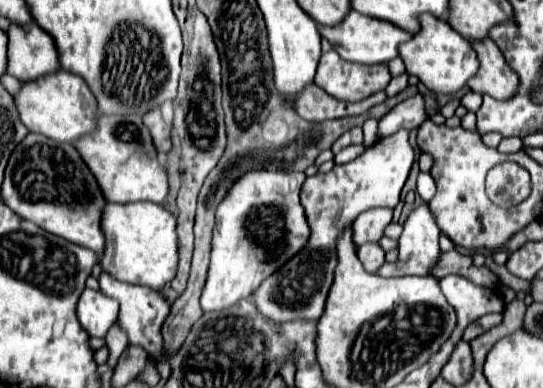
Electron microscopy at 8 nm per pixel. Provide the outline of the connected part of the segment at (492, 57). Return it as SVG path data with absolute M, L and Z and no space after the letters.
M489 38L489 40L481 40L479 44L473 42L473 48L479 56L481 68L475 74L475 78L467 82L467 86L473 92L493 96L495 100L513 98L519 90L519 76L509 68L497 44Z

